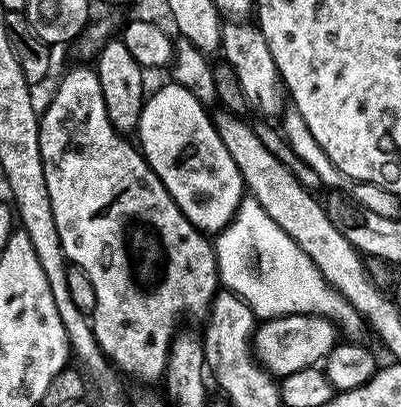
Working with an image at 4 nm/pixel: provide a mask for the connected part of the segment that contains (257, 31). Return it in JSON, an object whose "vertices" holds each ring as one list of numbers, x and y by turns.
{"vertices":[[249,20,222,21,219,50,225,53,224,61,234,69,250,111,262,119,276,119,286,109,287,94,283,89,281,73,275,68,275,56,271,56,271,48,267,48,260,26]]}

